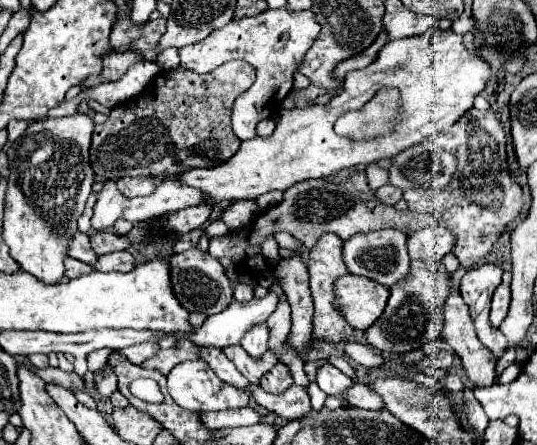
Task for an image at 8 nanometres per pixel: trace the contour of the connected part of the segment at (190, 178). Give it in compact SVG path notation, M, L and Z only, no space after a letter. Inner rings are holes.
M432 26L424 34L390 40L370 66L346 74L344 90L338 96L332 96L326 106L282 110L282 118L272 136L246 140L228 162L212 170L190 170L180 176L180 182L200 188L210 198L206 204L214 206L220 200L258 198L264 192L288 190L296 182L322 178L342 168L392 158L456 124L474 106L474 98L486 88L488 80L490 64L476 52L470 52L464 46L462 36ZM380 88L398 88L402 94L396 128L374 140L338 136L334 132L336 118L348 110L364 108Z

